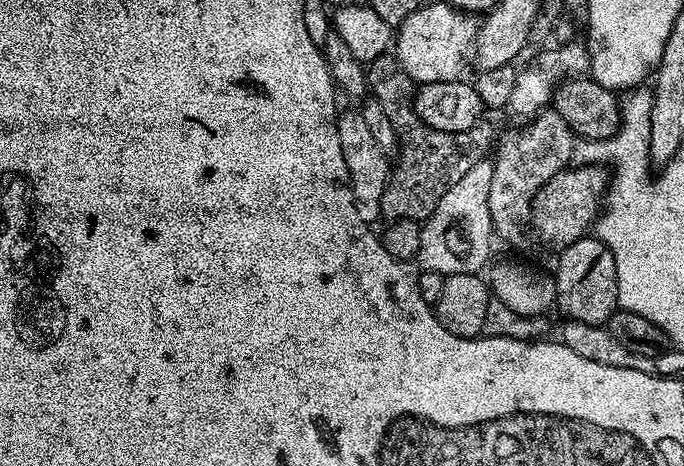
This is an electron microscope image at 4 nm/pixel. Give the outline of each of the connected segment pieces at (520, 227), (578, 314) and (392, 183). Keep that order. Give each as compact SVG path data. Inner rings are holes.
M544 109L527 124L529 126L526 132L518 132L497 145L492 165L494 175L490 180L489 205L493 233L514 246L522 246L526 242L532 217L532 202L538 190L550 178L569 167L574 158L574 133L555 109Z
M589 234L570 246L559 249L560 261L556 264L554 279L556 284L555 307L565 312L568 320L577 320L597 326L607 325L608 319L618 311L618 282L614 270L614 256L601 240Z
M395 55L378 57L367 65L366 71L371 95L378 106L382 106L386 118L390 118L390 126L394 126L394 134L400 143L398 159L391 169L388 185L382 194L380 215L388 222L423 222L430 214L434 214L434 206L438 206L442 194L446 194L446 190L450 190L450 186L454 186L458 178L463 178L493 151L492 132L484 122L465 132L443 132L426 126L416 113L414 82L406 74L406 70L402 70Z

